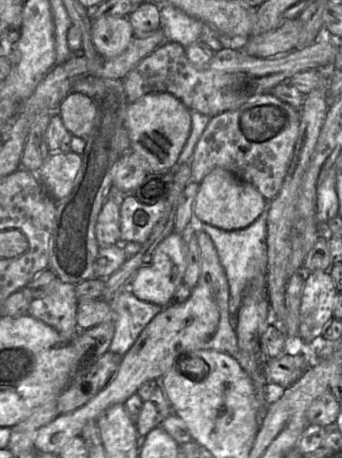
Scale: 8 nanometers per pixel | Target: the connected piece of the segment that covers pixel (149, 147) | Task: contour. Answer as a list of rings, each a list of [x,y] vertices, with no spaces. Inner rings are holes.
[[[170,93],[146,94],[128,104],[125,128],[130,138],[131,150],[143,159],[149,173],[174,171],[179,155],[190,136],[191,111]]]

